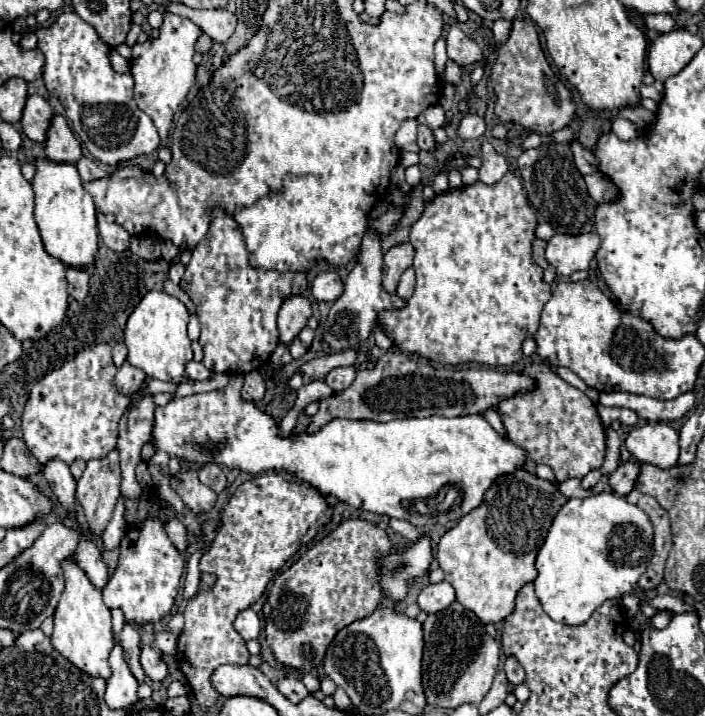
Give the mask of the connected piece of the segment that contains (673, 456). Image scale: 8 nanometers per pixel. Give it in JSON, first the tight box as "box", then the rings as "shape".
{"box":[625,422,679,468],"shape":[[[669,422],[635,426],[629,432],[625,446],[639,462],[655,464],[659,468],[671,468],[679,460],[679,432]]]}

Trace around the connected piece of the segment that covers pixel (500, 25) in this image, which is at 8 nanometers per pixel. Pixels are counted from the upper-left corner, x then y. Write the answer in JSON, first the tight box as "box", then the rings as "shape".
{"box":[493,20,511,44],"shape":[[[495,20],[493,24],[493,40],[499,44],[505,44],[509,38],[509,30],[511,30],[511,20]]]}

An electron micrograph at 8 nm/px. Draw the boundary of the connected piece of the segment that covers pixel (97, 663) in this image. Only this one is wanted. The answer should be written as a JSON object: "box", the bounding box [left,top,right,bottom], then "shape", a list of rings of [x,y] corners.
{"box":[51,560,115,680],"shape":[[[73,560],[63,562],[63,578],[65,578],[65,590],[53,614],[55,628],[51,634],[51,644],[61,656],[73,662],[79,670],[87,672],[89,676],[101,676],[107,680],[111,676],[107,656],[115,642],[111,632],[111,612],[103,604],[99,590],[89,582],[85,572]]]}

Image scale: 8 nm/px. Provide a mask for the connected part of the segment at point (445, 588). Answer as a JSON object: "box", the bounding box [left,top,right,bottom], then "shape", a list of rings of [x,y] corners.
{"box":[417,582,455,614],"shape":[[[439,582],[439,584],[429,584],[421,590],[417,604],[423,612],[435,614],[455,602],[455,590],[449,582]]]}

